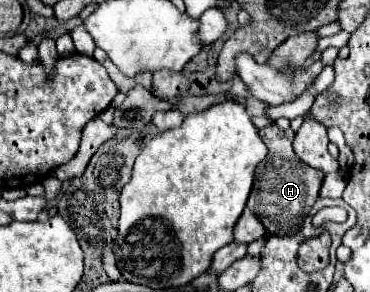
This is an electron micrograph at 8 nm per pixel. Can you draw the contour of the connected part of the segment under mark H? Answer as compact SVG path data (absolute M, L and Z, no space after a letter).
M269 124L259 130L259 136L265 142L269 152L267 152L267 158L255 168L255 184L247 200L247 208L251 208L259 216L267 232L275 236L295 234L295 230L299 228L299 222L307 216L307 212L319 198L319 188L325 174L321 170L307 166L295 156L291 146L295 132L291 128L279 130L277 124Z

